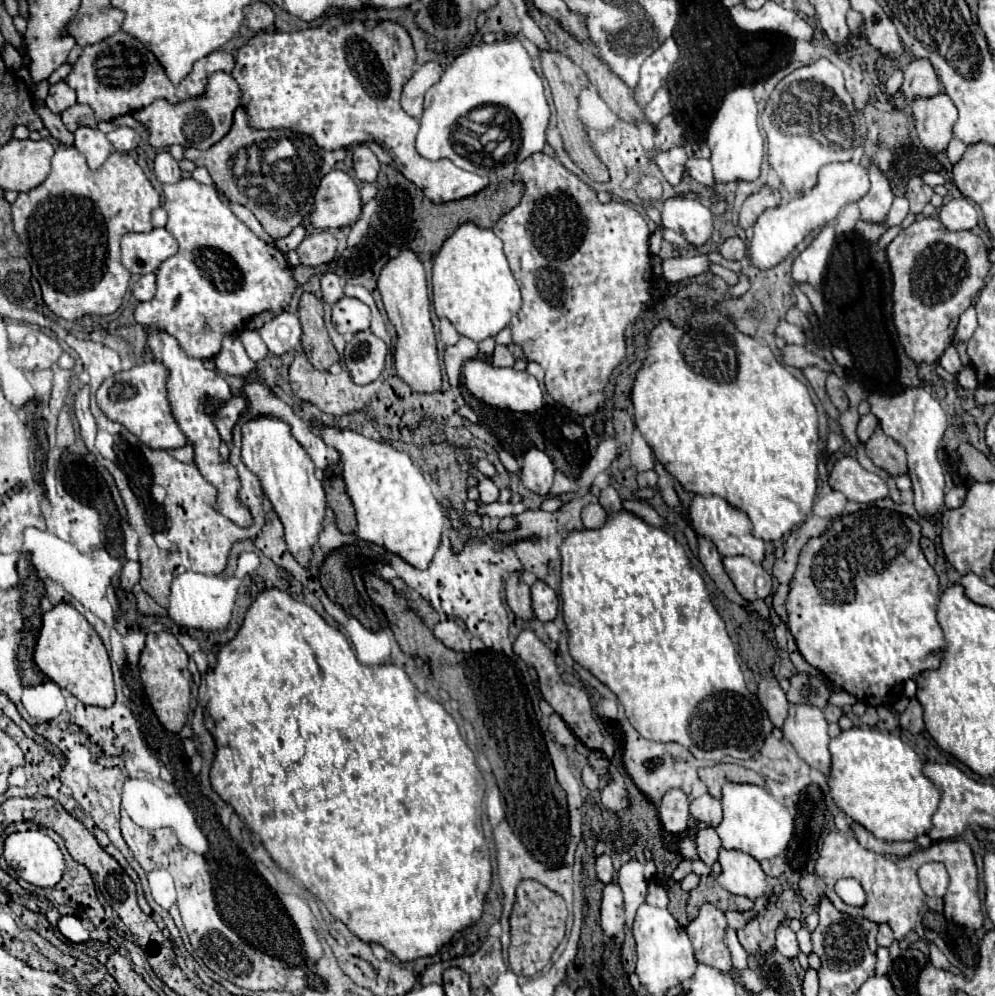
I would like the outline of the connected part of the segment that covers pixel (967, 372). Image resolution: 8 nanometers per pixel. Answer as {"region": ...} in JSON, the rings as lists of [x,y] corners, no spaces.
{"region":[[[971,366],[963,368],[955,378],[959,380],[959,384],[961,384],[963,388],[967,388],[967,390],[971,390],[971,392],[979,388],[979,382],[977,382],[977,376],[975,376],[975,370],[973,370]]]}

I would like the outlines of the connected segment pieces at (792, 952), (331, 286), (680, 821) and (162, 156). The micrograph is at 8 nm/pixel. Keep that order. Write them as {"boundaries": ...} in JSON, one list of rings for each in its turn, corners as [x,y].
{"boundaries":[[[[779,924],[777,934],[775,934],[775,948],[787,956],[787,958],[795,958],[799,952],[799,944],[795,938],[795,932],[787,926],[787,924]]],[[[335,272],[323,274],[323,278],[321,278],[321,292],[323,292],[323,300],[325,300],[325,302],[329,302],[329,304],[339,302],[339,300],[345,296],[341,278],[339,278]]],[[[671,788],[663,798],[661,798],[661,824],[667,832],[679,834],[687,828],[689,820],[689,800],[687,794],[679,788]]],[[[159,152],[155,156],[153,168],[155,168],[157,180],[163,182],[163,184],[173,184],[173,182],[177,182],[181,178],[181,170],[177,166],[177,160],[169,152]]]]}

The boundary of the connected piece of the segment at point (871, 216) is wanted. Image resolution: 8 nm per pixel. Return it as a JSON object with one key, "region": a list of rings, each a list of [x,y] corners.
{"region":[[[875,162],[869,164],[869,182],[871,182],[869,192],[859,200],[861,220],[885,222],[885,216],[891,208],[894,194],[891,192],[887,176],[879,170],[879,164],[875,164]]]}

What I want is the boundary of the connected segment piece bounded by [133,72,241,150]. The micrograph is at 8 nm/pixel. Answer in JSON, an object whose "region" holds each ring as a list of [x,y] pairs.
{"region":[[[215,72],[209,76],[207,90],[201,98],[185,100],[177,106],[169,104],[167,100],[155,100],[147,108],[135,112],[133,118],[139,120],[149,130],[149,142],[155,148],[181,144],[183,148],[207,150],[229,132],[233,122],[233,110],[239,106],[239,100],[241,100],[241,90],[233,80],[233,76],[225,72]]]}

